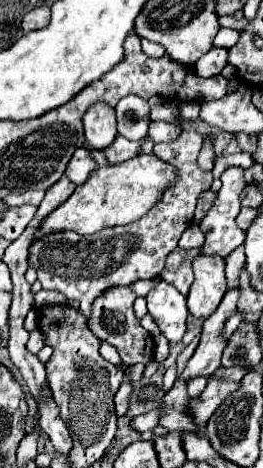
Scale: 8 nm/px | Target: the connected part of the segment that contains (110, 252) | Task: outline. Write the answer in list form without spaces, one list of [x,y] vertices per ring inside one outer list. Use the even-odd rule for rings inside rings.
[[[187,129],[171,143],[157,143],[153,147],[155,157],[177,167],[177,179],[163,191],[163,197],[151,207],[147,215],[131,225],[101,229],[93,235],[77,235],[73,231],[63,231],[47,235],[29,249],[29,267],[37,269],[37,279],[43,289],[57,289],[67,299],[81,303],[81,311],[89,317],[93,299],[109,287],[133,285],[141,279],[155,279],[165,267],[165,257],[177,247],[181,233],[191,225],[195,203],[201,191],[211,187],[211,173],[199,169],[197,155],[203,145],[203,135],[199,131]]]

